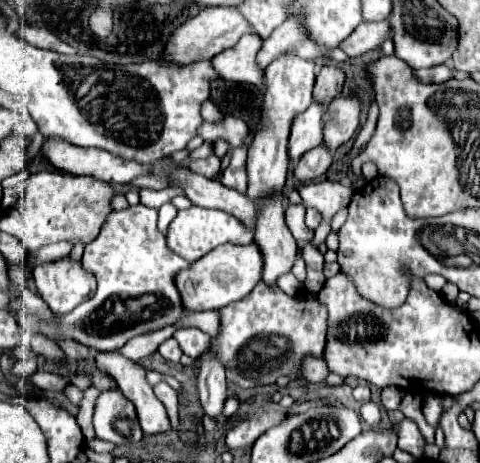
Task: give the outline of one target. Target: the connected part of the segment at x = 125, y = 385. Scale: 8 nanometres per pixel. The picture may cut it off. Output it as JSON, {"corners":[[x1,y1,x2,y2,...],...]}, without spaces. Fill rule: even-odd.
{"corners":[[96,353,96,367,110,375,118,389,136,405,140,425,146,435,170,431,170,419,164,405,156,399,152,387,146,381,146,371,132,359,122,357,120,353]]}

